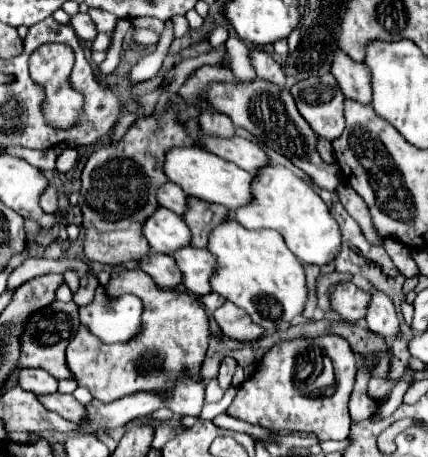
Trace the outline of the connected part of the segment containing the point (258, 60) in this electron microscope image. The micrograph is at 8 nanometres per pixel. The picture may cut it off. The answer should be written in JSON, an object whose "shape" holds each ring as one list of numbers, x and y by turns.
{"shape":[[250,52,250,56,252,56,252,66,254,66,258,78,284,88,284,72,282,72,280,64,270,54]]}

